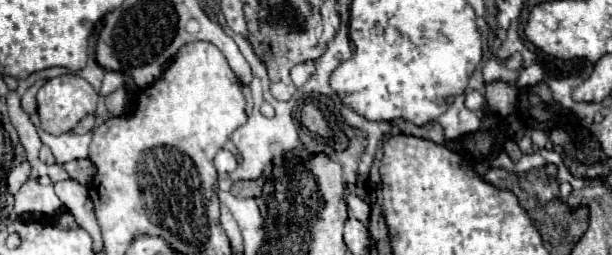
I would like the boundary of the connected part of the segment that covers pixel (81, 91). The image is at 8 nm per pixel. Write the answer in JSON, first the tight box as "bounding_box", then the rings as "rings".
{"bounding_box":[38,74,98,136],"rings":[[[74,74],[52,78],[38,90],[38,114],[42,122],[40,128],[54,136],[70,132],[86,114],[92,114],[96,110],[96,102],[98,102],[98,92],[84,78]]]}

